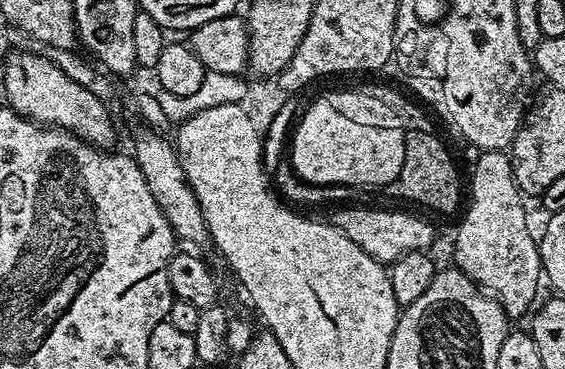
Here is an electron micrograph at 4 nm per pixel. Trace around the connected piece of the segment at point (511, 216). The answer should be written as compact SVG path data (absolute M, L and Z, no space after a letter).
M481 151L472 168L472 193L467 193L466 207L463 209L464 217L456 228L456 249L452 256L455 267L466 273L471 280L479 284L485 292L500 301L502 310L508 315L509 321L516 322L519 316L527 317L533 311L532 299L542 284L542 269L540 266L540 246L537 237L532 236L528 229L528 212L524 209L526 203L520 187L512 173L512 161L507 151L485 152Z

